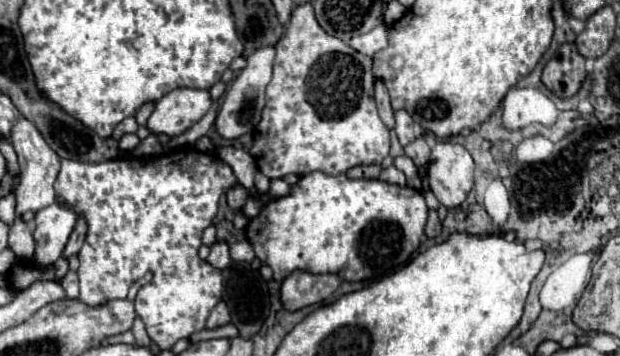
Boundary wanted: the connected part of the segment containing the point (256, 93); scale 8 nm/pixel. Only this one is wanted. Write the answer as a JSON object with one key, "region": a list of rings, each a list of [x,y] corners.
{"region":[[[274,47],[258,49],[256,53],[246,57],[246,61],[248,61],[246,67],[240,71],[240,75],[234,79],[234,83],[226,91],[224,103],[220,107],[216,121],[214,121],[216,133],[222,139],[238,139],[238,137],[254,131],[260,123],[260,115],[262,115],[262,109],[264,109],[264,91],[266,91],[266,85],[270,83],[270,77],[272,77]]]}

